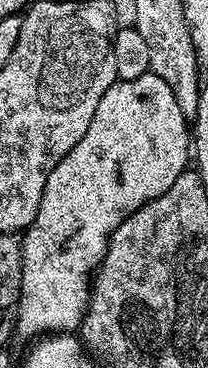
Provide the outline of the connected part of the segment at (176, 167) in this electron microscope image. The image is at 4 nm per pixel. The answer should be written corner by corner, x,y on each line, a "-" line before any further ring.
147,73
132,81
119,79
110,86
108,93
100,97
100,105
96,105
88,133
84,133
84,137
76,141
76,149
48,173
40,209
21,238
22,297
16,332
19,340
34,341
51,333
74,333
81,328
90,306
94,273
102,264
112,233
128,216
136,213
136,209
168,193
176,177
187,171
189,159
191,162
192,127
168,81

